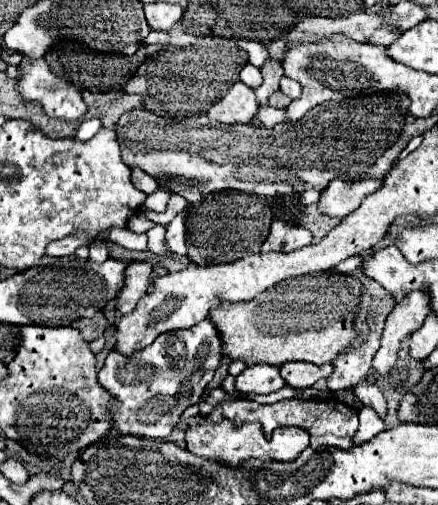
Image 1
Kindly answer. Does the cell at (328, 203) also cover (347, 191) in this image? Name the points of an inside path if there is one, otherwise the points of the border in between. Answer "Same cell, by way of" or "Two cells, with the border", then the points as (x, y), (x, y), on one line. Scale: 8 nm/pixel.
Same cell, by way of (338, 201)

